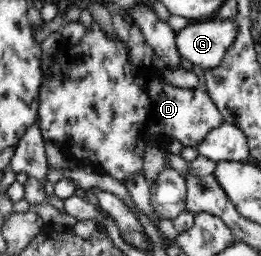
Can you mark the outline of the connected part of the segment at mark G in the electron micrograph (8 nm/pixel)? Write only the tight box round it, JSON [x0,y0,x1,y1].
[175,19,235,71]

